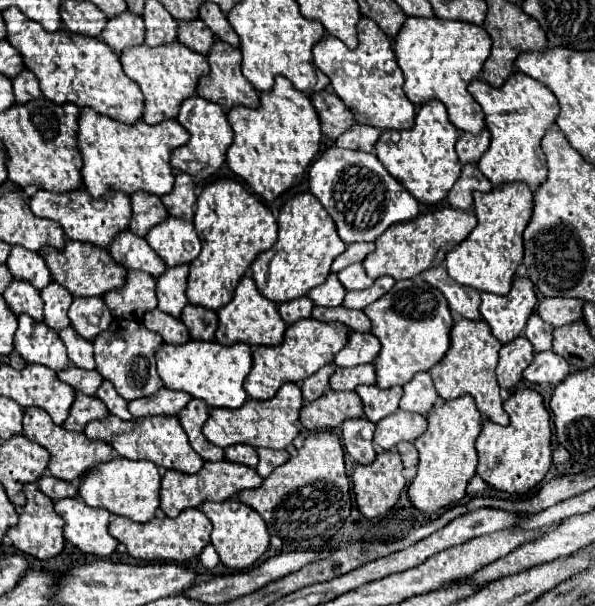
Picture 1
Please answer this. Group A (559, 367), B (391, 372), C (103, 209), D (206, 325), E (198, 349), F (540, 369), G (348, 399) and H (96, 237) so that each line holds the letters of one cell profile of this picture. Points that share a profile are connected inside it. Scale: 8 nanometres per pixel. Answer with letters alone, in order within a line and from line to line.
A F
B
C H
D
E
G

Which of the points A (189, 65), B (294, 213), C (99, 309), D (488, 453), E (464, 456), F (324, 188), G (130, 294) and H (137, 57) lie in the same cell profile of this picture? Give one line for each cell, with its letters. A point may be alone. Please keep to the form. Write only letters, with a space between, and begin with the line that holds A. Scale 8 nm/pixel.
A H
B
C
D
E
F
G

